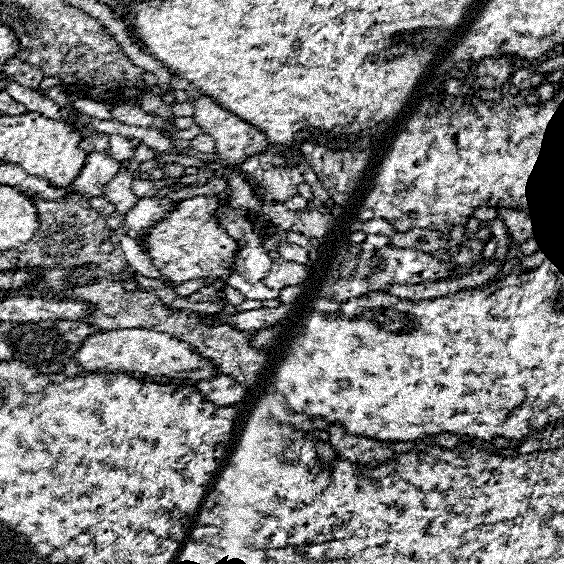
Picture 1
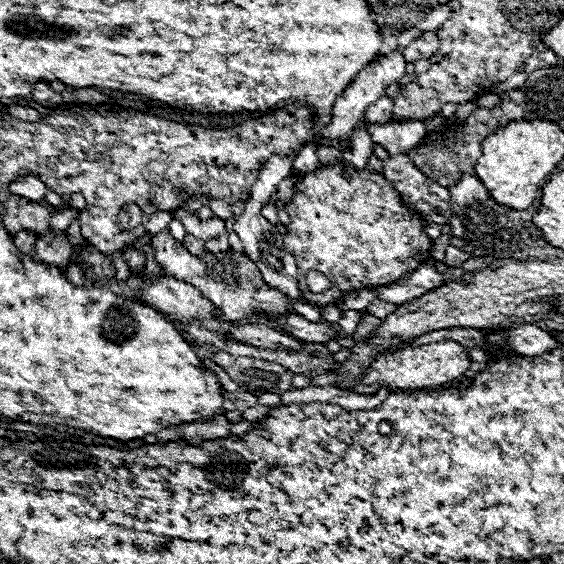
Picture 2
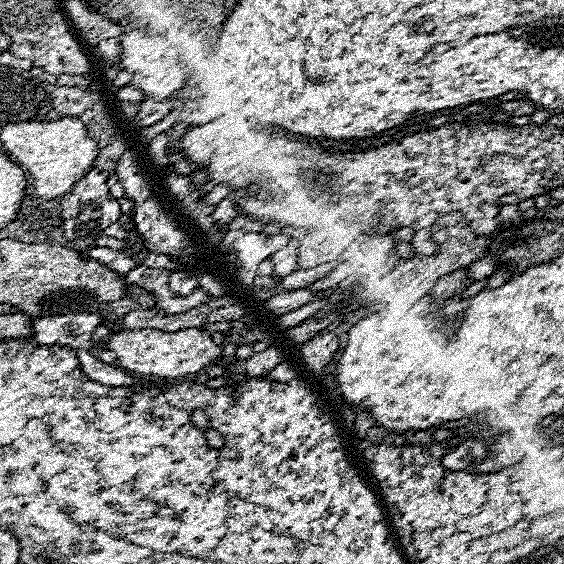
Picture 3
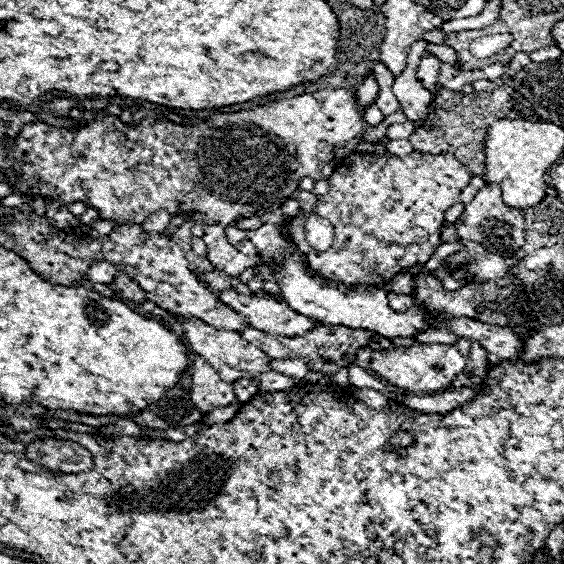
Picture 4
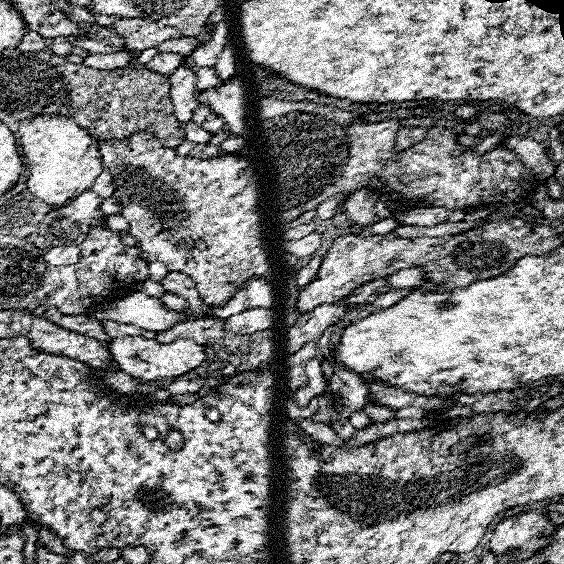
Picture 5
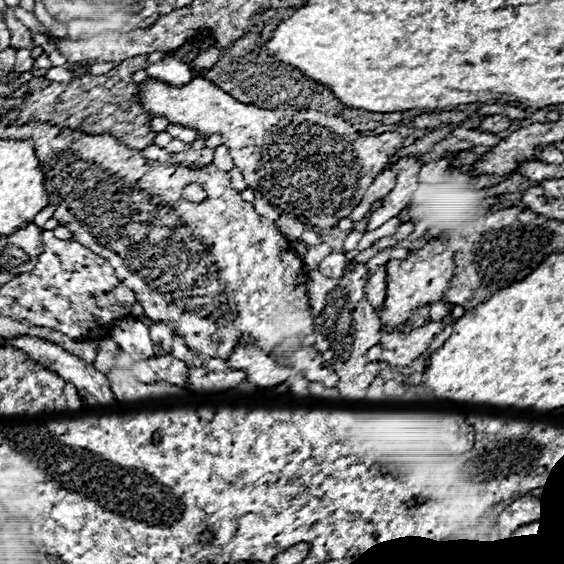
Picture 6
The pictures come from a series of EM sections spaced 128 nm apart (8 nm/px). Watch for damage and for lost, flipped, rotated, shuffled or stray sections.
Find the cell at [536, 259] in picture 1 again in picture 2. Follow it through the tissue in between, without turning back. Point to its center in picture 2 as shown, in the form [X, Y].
[54, 248]

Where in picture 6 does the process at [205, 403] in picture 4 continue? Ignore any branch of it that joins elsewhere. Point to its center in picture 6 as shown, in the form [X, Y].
[345, 326]

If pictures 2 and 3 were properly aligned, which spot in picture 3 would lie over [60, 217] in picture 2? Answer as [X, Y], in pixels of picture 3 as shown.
[529, 219]

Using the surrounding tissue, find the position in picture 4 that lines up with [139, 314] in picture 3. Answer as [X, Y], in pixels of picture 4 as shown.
[437, 329]

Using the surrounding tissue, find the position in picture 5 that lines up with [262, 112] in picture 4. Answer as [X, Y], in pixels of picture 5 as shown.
[278, 116]

